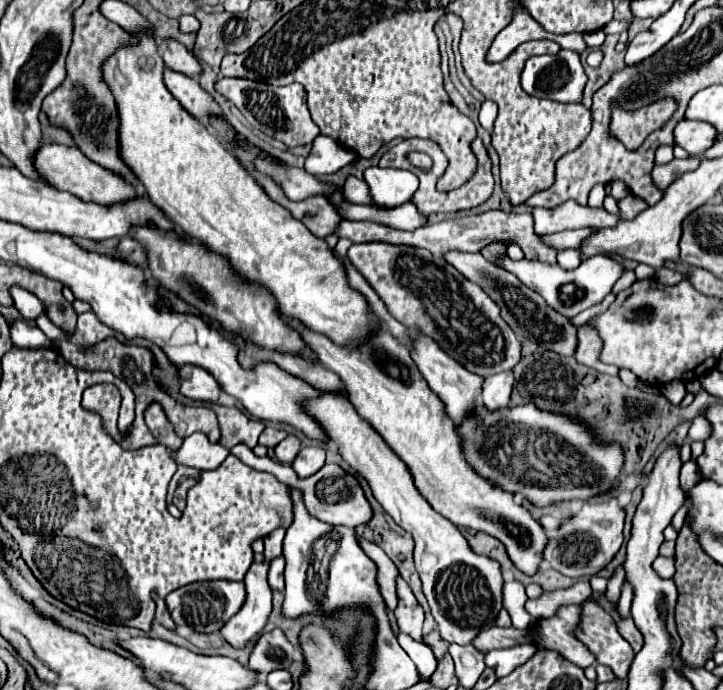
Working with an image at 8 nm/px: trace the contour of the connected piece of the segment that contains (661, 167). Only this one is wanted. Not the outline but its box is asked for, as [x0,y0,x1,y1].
[652,158,698,190]

